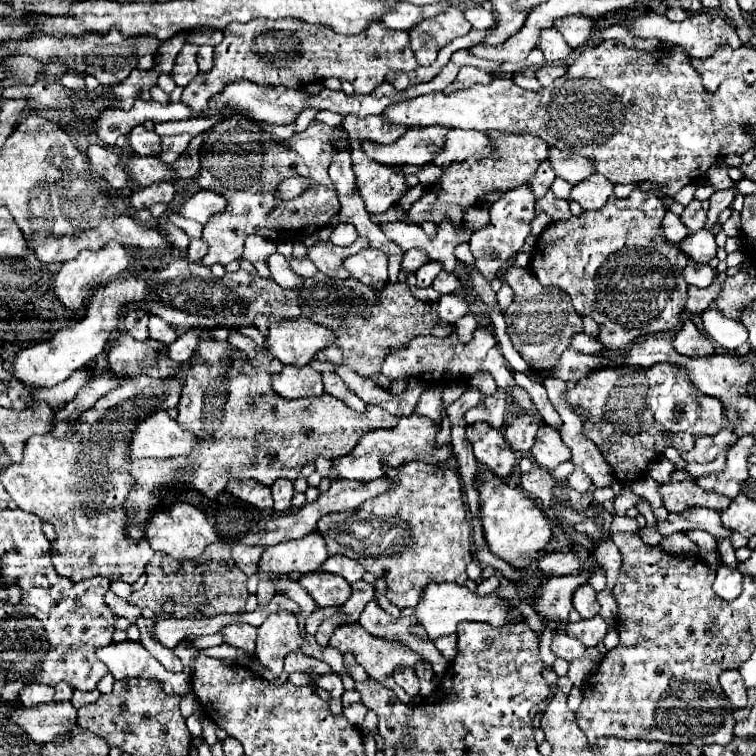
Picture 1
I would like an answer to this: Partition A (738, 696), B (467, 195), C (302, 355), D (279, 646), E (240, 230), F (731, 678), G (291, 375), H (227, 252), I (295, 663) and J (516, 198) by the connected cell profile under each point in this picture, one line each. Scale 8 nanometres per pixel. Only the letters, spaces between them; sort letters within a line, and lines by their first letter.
A F
B
C
D
E H
G
I
J

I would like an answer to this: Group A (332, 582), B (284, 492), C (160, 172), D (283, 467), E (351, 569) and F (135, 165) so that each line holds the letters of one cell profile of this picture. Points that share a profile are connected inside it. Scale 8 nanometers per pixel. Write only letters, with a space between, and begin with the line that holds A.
A
B
C F
D
E

